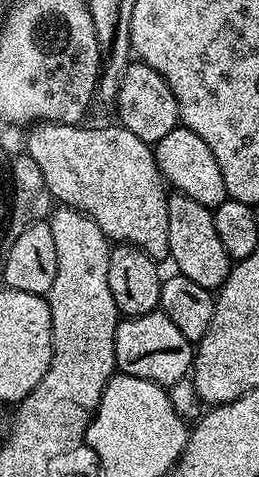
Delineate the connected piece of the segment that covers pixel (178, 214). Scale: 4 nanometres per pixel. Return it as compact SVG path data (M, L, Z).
M179 194L169 195L170 246L168 255L171 263L176 263L175 271L179 275L190 278L190 282L198 282L198 286L203 288L219 290L226 282L234 262L226 254L226 246L222 246L222 238L218 238L218 230L214 230L212 214L213 209L202 206L190 198Z

